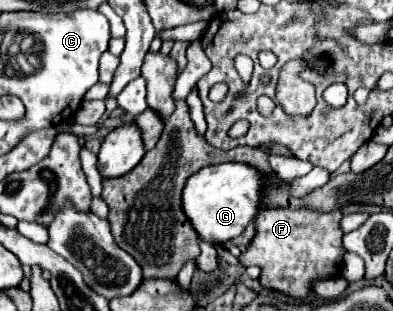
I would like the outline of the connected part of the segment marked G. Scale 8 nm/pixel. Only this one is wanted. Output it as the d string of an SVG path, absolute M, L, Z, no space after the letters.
M221 163L205 167L187 179L183 191L183 211L203 241L227 243L239 237L245 227L263 211L263 195L269 179L263 171L247 163Z

